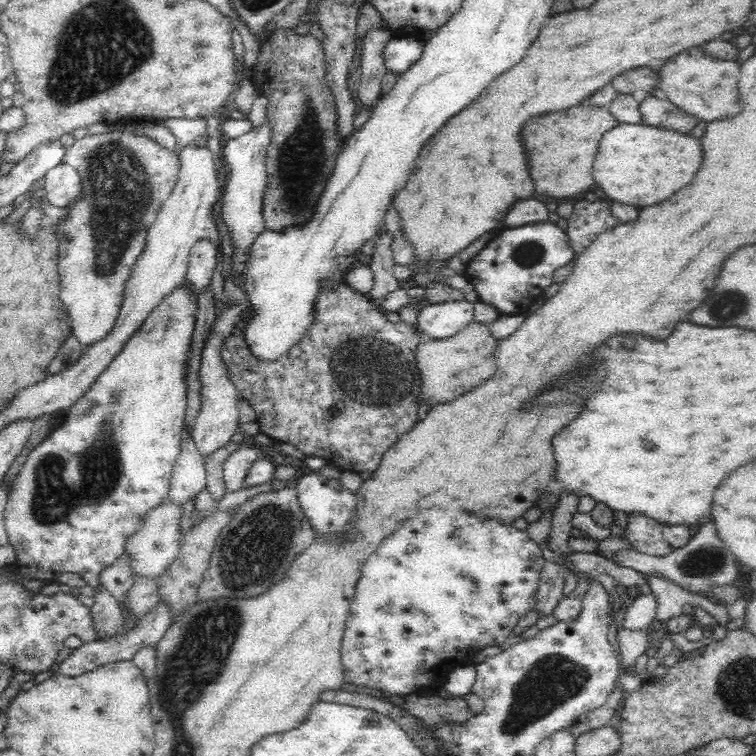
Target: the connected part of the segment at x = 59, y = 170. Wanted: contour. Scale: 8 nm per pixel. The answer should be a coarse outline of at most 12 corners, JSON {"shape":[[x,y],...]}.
{"shape":[[62,161],[44,177],[50,204],[64,208],[82,190],[75,168]]}

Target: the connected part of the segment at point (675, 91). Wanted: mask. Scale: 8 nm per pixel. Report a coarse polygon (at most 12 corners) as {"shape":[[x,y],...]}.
{"shape":[[693,47],[655,64],[666,99],[706,123],[741,112],[736,61]]}

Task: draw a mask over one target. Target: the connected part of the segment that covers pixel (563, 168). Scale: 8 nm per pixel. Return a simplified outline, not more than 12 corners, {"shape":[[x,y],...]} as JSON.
{"shape":[[601,106],[524,124],[536,192],[575,199],[592,184]]}

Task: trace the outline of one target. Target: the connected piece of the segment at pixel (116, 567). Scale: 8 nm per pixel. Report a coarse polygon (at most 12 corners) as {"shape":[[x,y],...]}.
{"shape":[[122,554],[99,580],[118,602],[134,584],[130,557]]}

